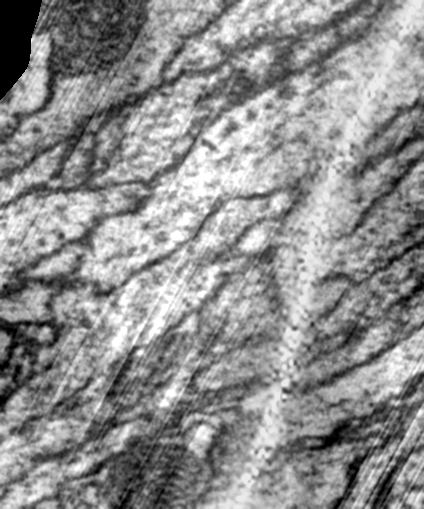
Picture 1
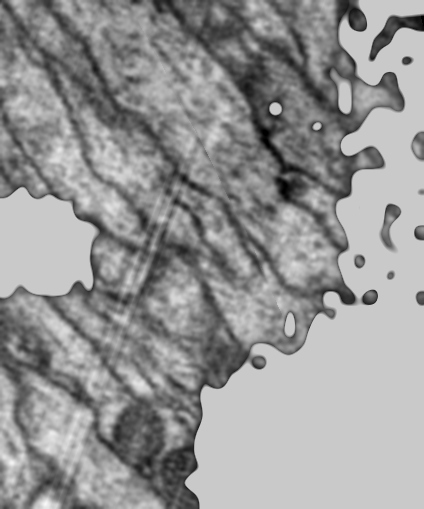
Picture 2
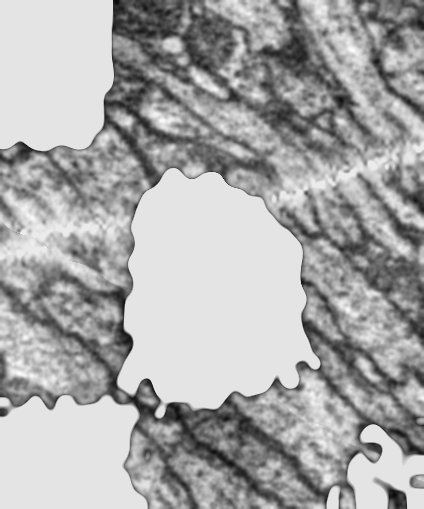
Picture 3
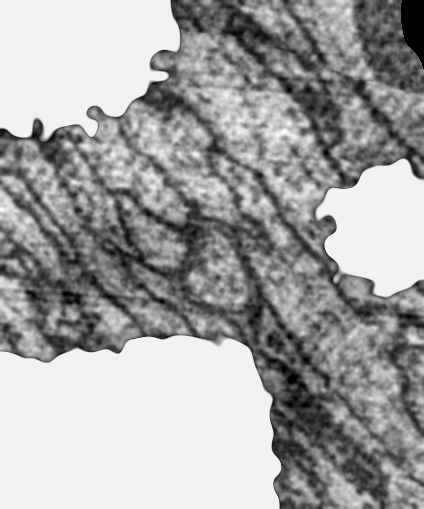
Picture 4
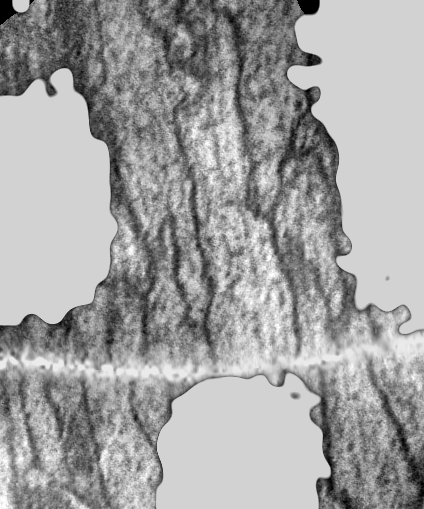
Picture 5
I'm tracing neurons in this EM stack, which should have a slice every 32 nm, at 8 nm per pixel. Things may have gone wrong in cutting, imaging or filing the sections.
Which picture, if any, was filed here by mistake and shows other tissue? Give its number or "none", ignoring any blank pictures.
none

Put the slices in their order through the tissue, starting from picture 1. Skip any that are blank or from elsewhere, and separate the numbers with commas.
1, 2, 4, 5, 3

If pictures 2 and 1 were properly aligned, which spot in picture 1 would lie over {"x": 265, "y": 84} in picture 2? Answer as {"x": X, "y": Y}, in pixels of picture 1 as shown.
{"x": 191, "y": 110}

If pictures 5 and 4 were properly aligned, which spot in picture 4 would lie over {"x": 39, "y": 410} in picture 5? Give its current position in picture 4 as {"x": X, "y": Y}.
{"x": 61, "y": 207}

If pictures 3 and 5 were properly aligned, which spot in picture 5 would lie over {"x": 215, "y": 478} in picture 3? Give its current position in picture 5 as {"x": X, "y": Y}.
{"x": 347, "y": 395}

